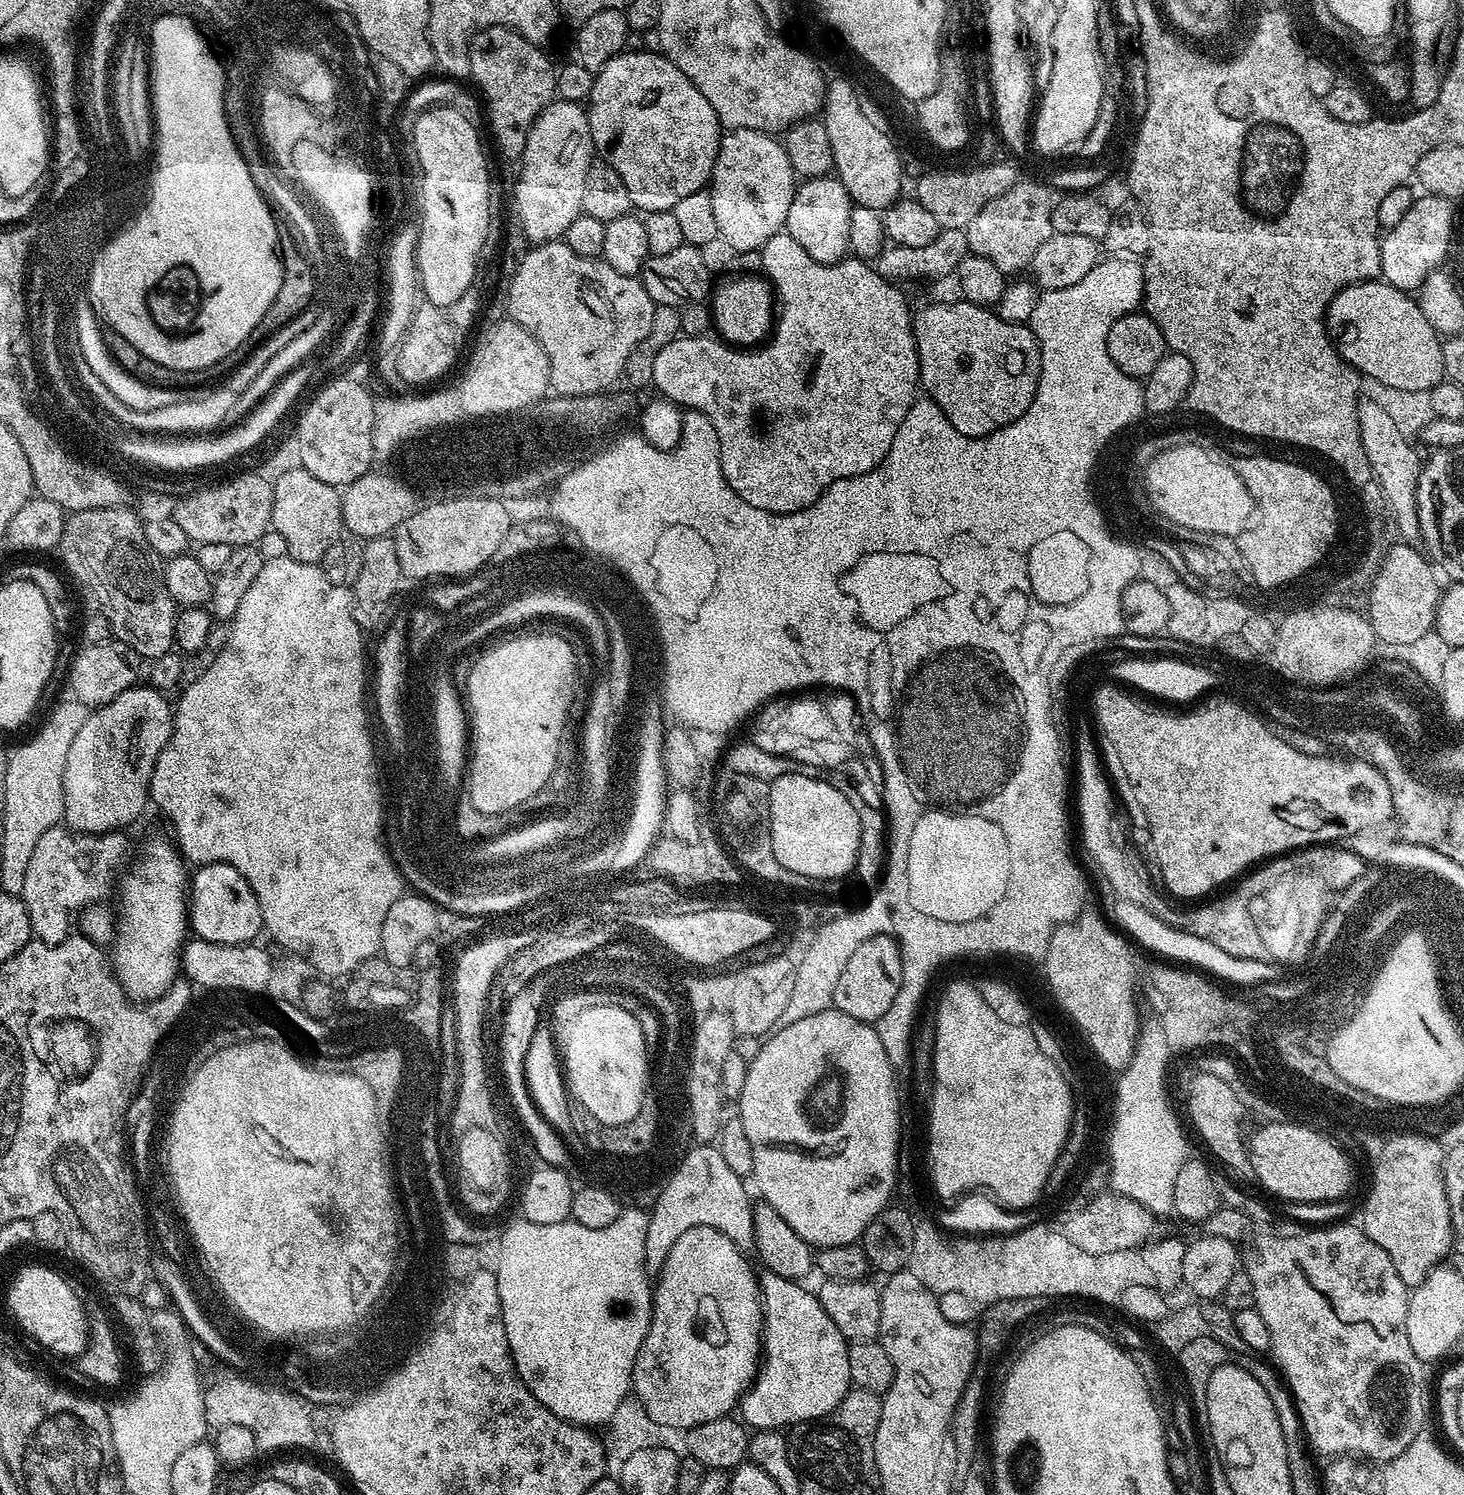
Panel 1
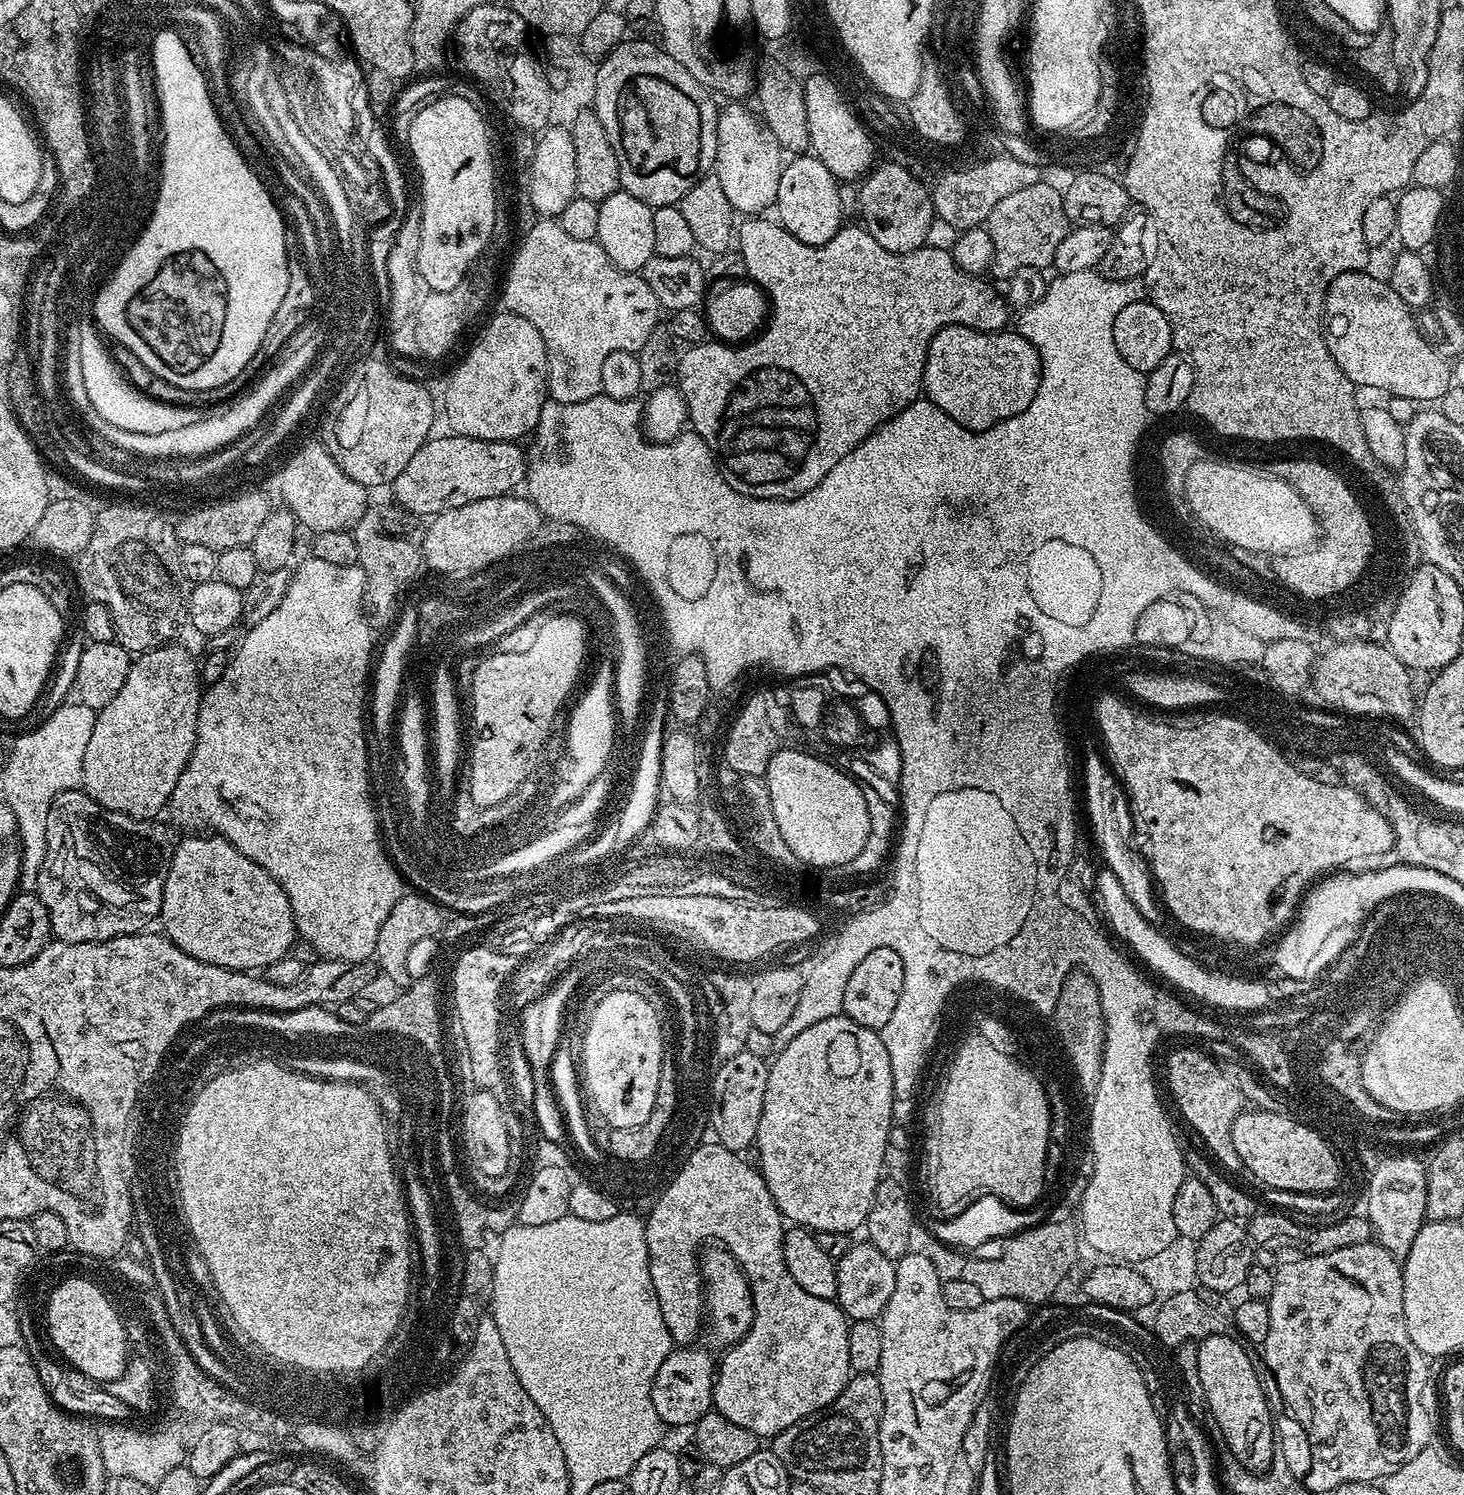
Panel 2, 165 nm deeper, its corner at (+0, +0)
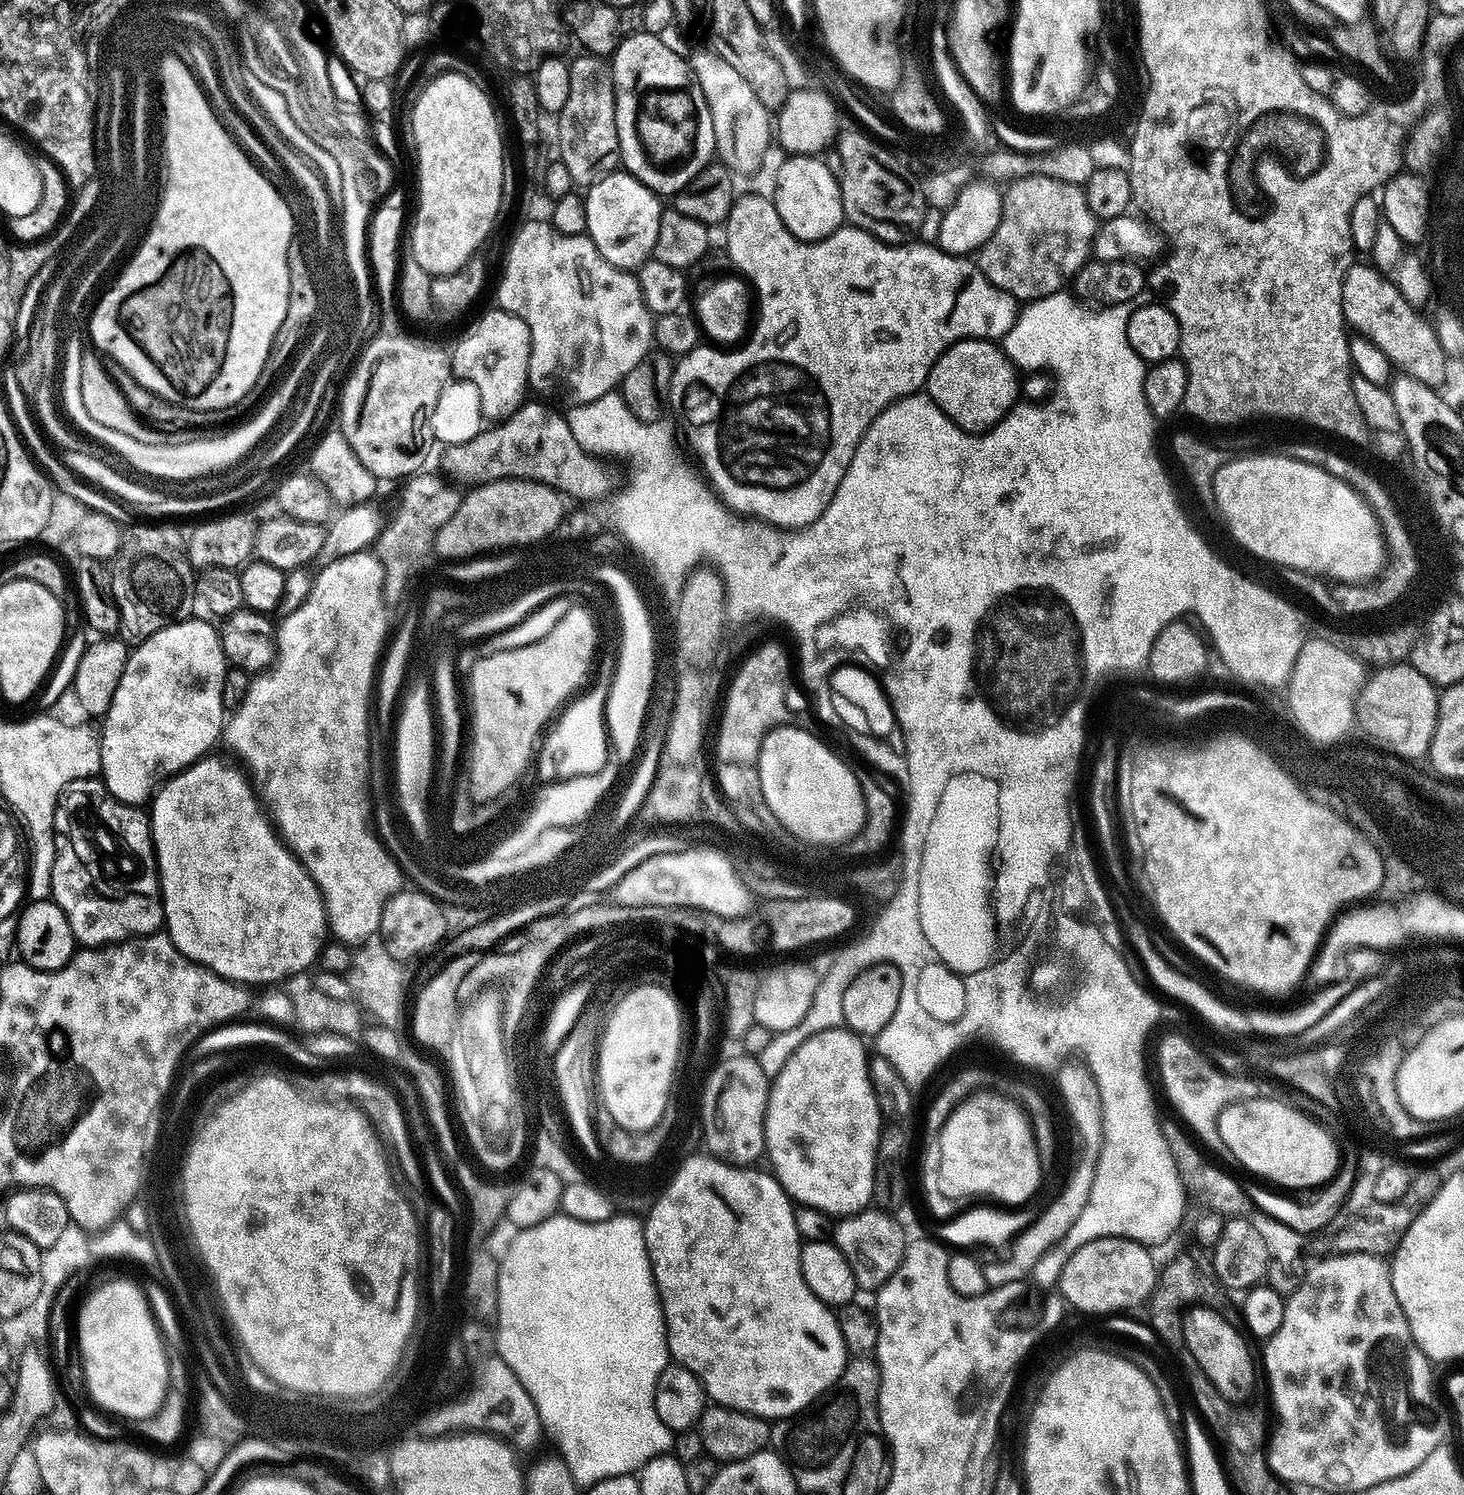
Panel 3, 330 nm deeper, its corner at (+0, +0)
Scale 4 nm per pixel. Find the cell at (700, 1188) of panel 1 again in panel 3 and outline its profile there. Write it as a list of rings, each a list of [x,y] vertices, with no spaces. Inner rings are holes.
[[[725,1160],[717,1163],[703,1161],[686,1166],[676,1184],[668,1184],[664,1193],[655,1205],[643,1217],[644,1241],[648,1257],[652,1263],[652,1277],[660,1295],[660,1305],[664,1307],[664,1325],[668,1335],[668,1355],[679,1367],[690,1370],[700,1379],[704,1395],[713,1405],[721,1408],[733,1408],[751,1416],[760,1416],[769,1422],[783,1420],[795,1416],[797,1412],[814,1403],[818,1397],[832,1389],[844,1372],[844,1365],[850,1357],[842,1342],[842,1334],[838,1330],[836,1312],[829,1305],[822,1303],[806,1286],[806,1278],[802,1278],[802,1243],[797,1228],[794,1226],[794,1204],[784,1187],[776,1181],[771,1171],[759,1172],[756,1166],[737,1166],[727,1164]]]

